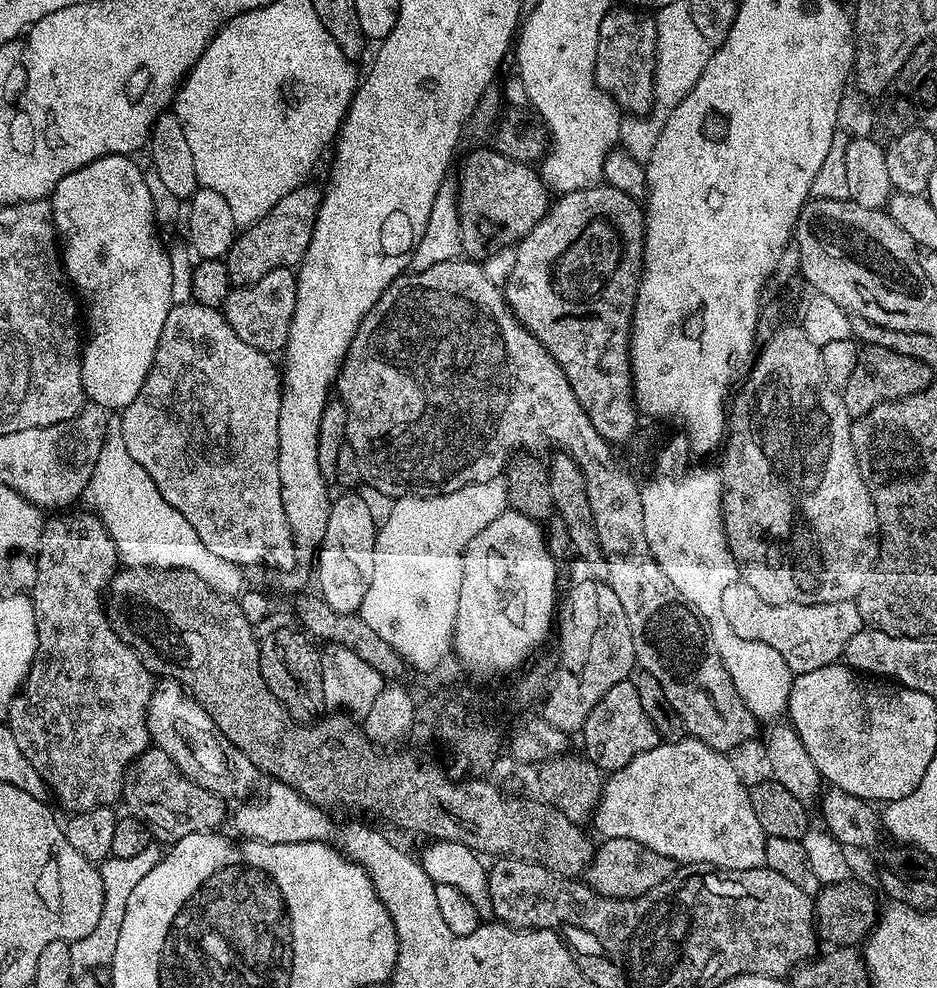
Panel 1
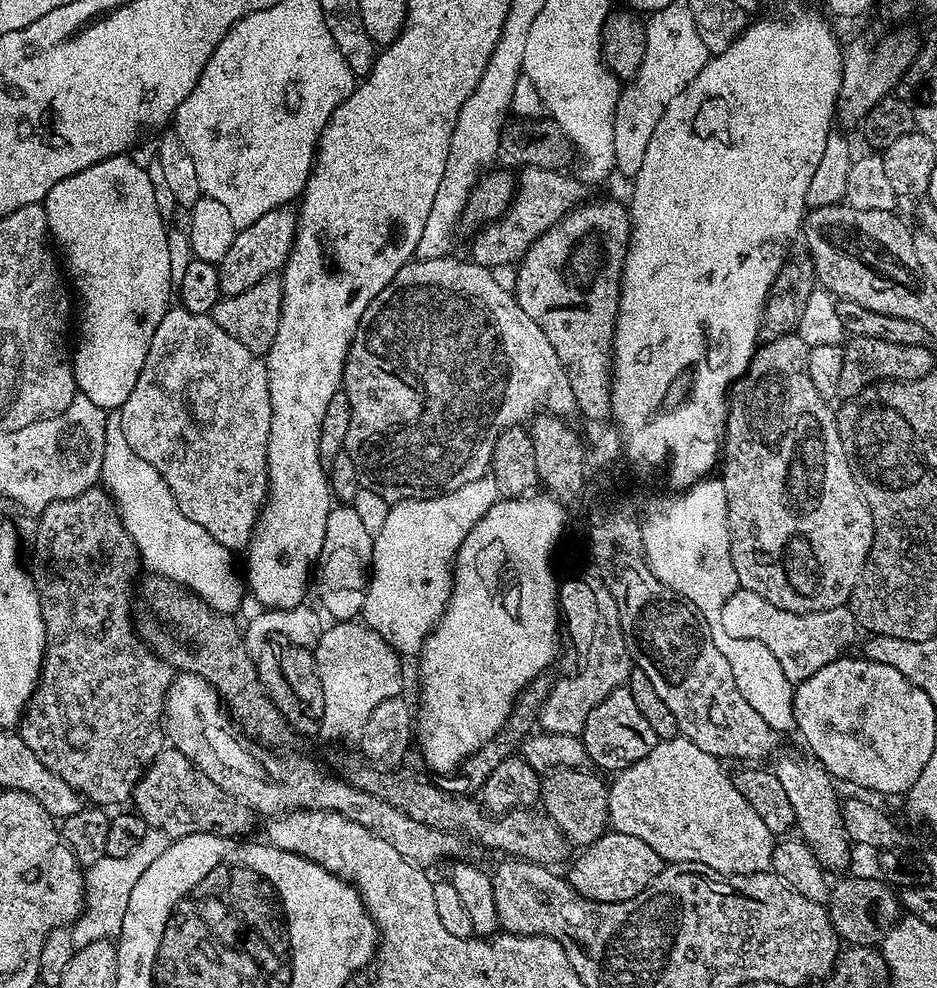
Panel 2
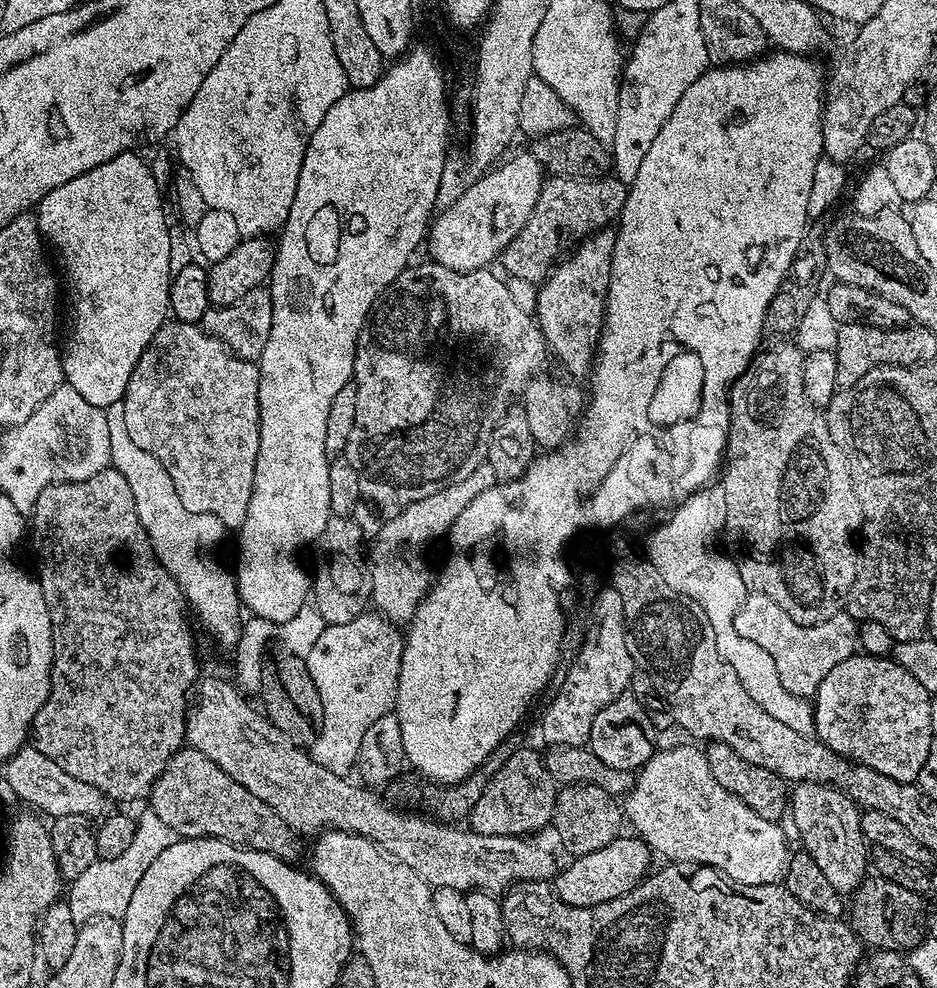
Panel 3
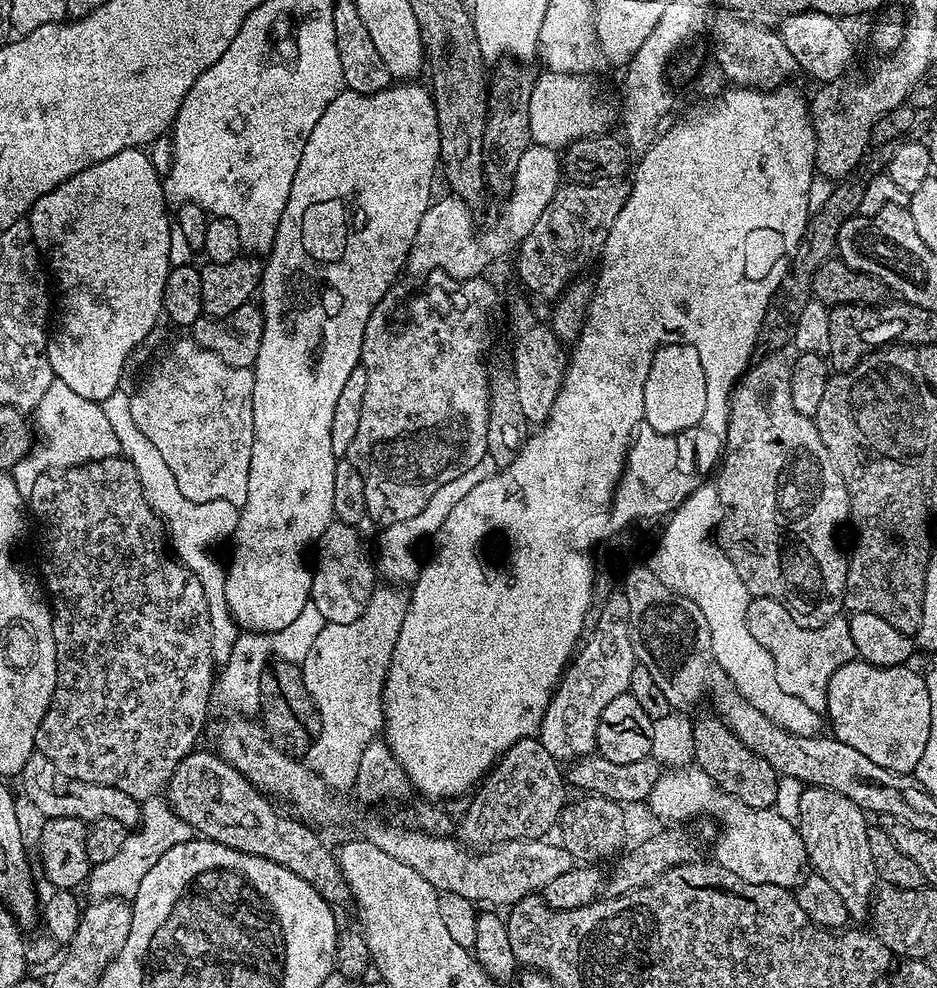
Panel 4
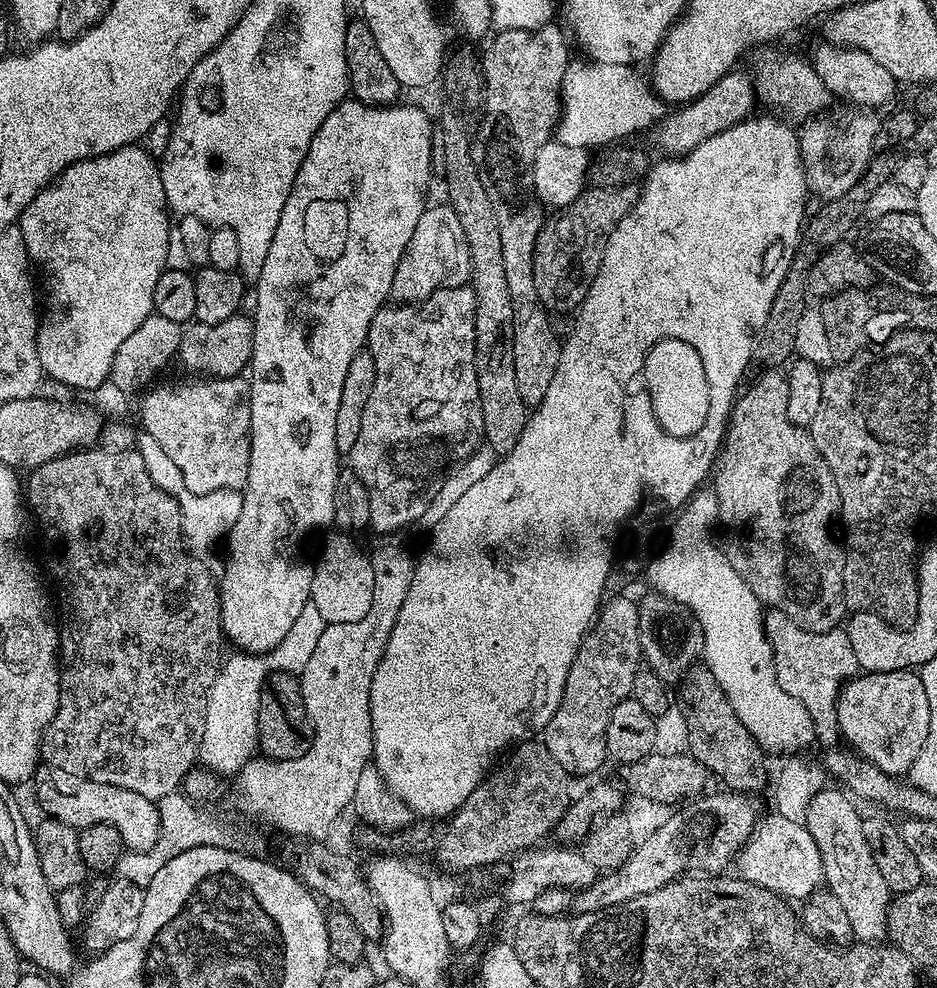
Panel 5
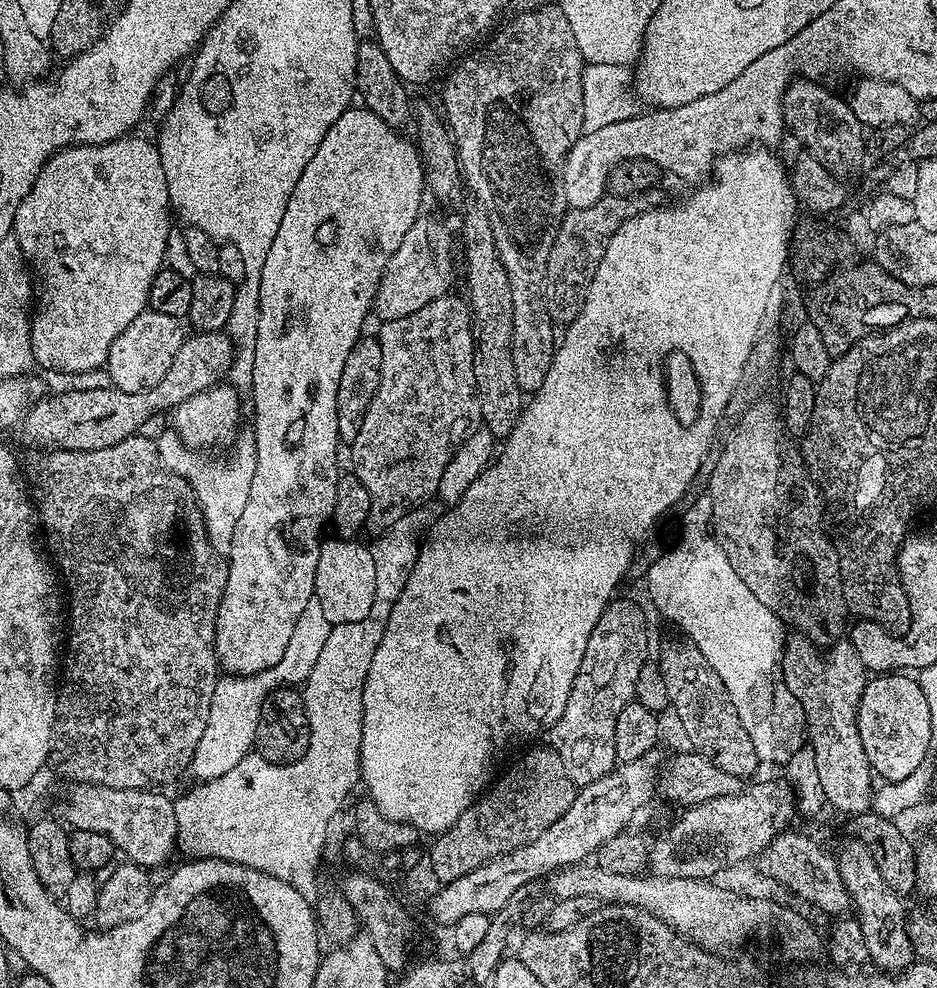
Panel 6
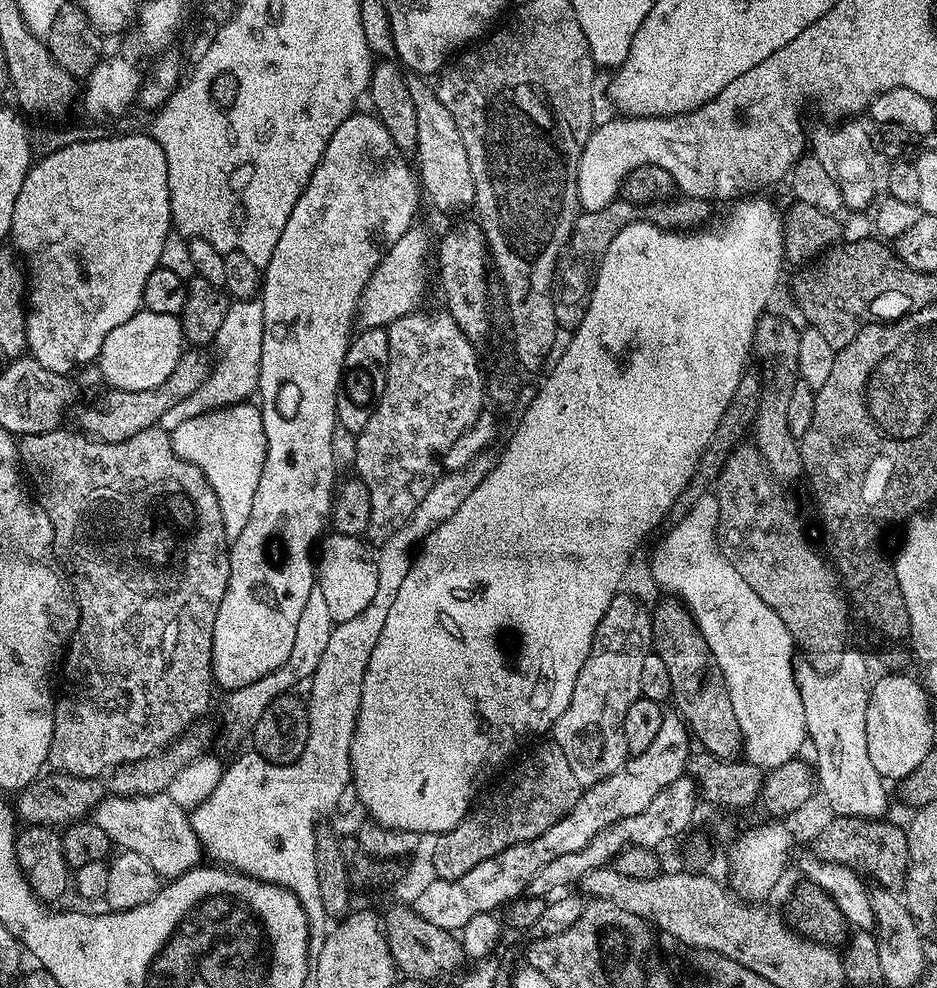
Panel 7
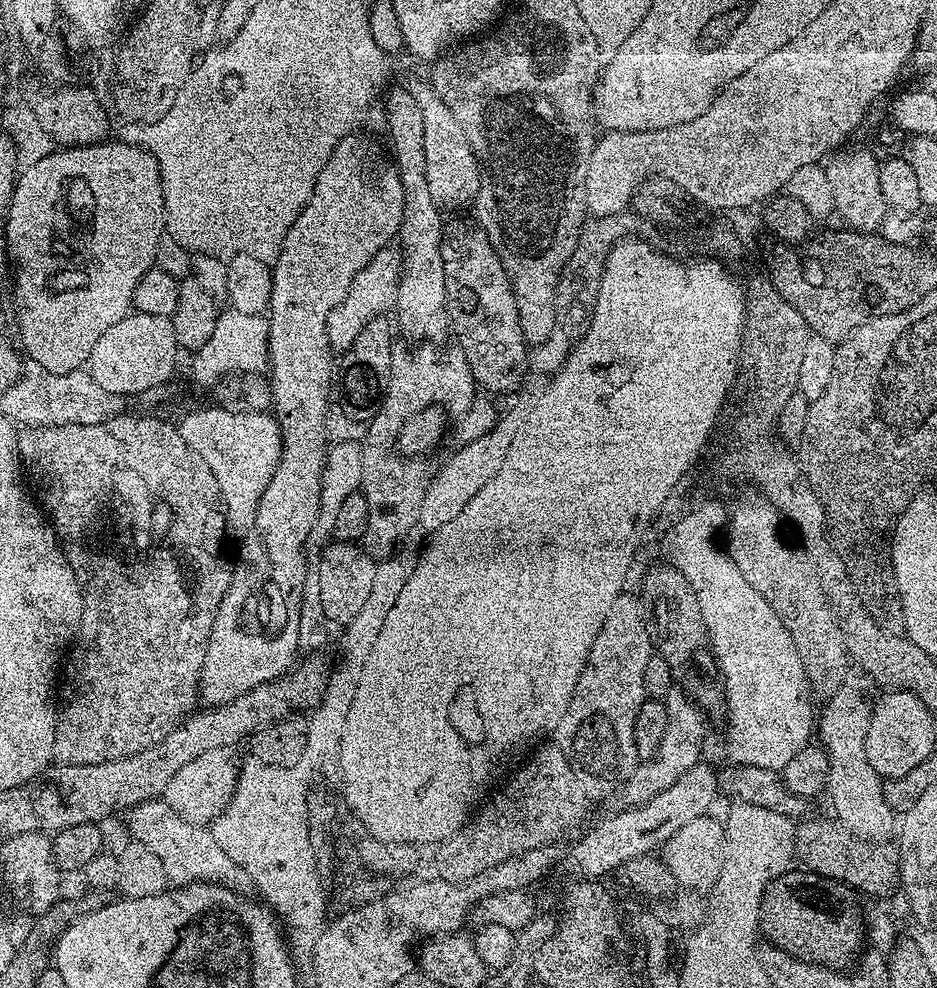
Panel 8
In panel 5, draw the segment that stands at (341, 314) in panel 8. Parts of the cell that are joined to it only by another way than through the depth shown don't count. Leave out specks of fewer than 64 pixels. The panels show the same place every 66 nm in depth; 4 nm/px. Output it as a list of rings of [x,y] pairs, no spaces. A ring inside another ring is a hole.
[[[434,204],[425,207],[422,218],[418,218],[414,235],[398,262],[398,270],[394,270],[393,301],[415,306],[440,288],[462,288],[471,281],[470,246],[466,246],[462,222],[458,222],[458,214],[454,214],[451,204]]]

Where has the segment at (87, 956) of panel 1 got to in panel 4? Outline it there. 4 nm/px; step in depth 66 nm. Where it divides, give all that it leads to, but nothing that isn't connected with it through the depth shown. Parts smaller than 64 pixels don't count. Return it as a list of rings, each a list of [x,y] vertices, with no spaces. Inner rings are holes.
[[[163,795],[152,796],[149,800],[143,801],[140,806],[138,830],[129,831],[126,843],[122,845],[122,850],[118,850],[115,858],[109,858],[106,862],[92,866],[86,881],[86,889],[88,888],[89,894],[92,895],[91,899],[98,901],[109,900],[115,896],[135,897],[149,863],[166,854],[170,846],[178,846],[193,839],[193,836],[192,828],[186,822],[182,822],[182,818],[178,818],[178,814]]]

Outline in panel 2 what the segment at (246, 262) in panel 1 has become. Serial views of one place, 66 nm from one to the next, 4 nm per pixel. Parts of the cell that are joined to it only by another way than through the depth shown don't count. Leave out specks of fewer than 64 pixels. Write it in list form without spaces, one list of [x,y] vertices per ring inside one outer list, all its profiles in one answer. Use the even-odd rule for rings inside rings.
[[[292,206],[275,208],[270,214],[258,218],[258,222],[237,231],[234,243],[230,245],[230,251],[218,266],[220,269],[218,282],[224,296],[242,294],[242,290],[258,286],[262,278],[277,275],[283,269],[296,237],[297,215],[297,209]]]

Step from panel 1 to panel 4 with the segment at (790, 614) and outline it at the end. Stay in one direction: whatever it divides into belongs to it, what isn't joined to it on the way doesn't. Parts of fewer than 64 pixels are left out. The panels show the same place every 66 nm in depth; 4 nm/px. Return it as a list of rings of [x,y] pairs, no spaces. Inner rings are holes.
[[[752,596],[748,601],[746,626],[750,634],[758,638],[758,643],[764,647],[766,654],[774,658],[774,674],[778,678],[778,686],[782,686],[786,694],[806,702],[810,710],[823,713],[828,707],[830,678],[839,668],[858,656],[848,620],[843,615],[838,615],[817,628],[799,628],[794,618],[790,618],[786,606],[774,598]]]

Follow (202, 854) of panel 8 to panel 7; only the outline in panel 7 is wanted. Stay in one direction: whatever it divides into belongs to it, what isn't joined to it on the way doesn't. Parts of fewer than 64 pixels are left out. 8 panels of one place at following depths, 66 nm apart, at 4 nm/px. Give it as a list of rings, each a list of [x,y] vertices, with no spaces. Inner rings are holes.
[[[159,792],[149,796],[105,795],[104,799],[100,801],[100,805],[91,813],[90,820],[102,830],[106,830],[106,834],[117,849],[142,854],[142,858],[146,858],[146,862],[150,862],[150,866],[154,866],[156,875],[161,878],[181,876],[201,863],[200,840],[194,834],[189,813],[182,806],[178,806],[178,802],[174,802],[174,798],[170,798],[167,792]]]

